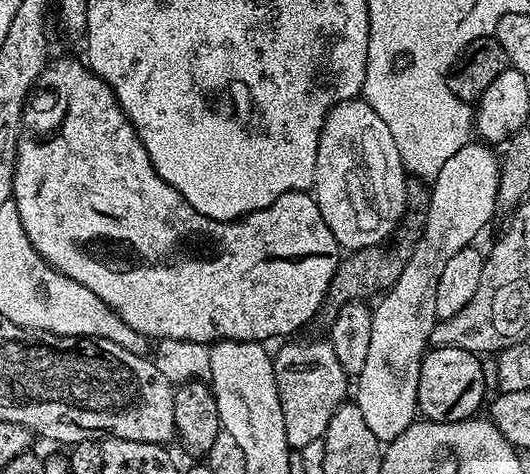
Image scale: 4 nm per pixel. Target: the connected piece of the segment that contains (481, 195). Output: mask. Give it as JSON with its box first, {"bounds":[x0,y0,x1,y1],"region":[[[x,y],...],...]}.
{"bounds":[354,142,501,442],"region":[[[469,142],[466,146],[462,146],[462,150],[458,150],[458,154],[453,154],[451,158],[446,158],[446,162],[442,166],[442,170],[438,170],[436,179],[431,181],[430,187],[432,190],[432,201],[428,207],[428,217],[426,218],[426,226],[422,238],[418,238],[418,242],[414,246],[414,254],[410,254],[410,262],[406,262],[406,266],[402,266],[402,274],[398,274],[398,282],[394,282],[392,288],[387,289],[375,301],[372,308],[372,326],[370,328],[370,347],[366,362],[362,365],[362,374],[358,374],[354,378],[354,402],[358,406],[358,410],[362,410],[362,419],[366,421],[366,426],[370,426],[371,432],[374,433],[374,438],[378,438],[382,442],[390,442],[394,438],[398,438],[398,434],[402,434],[402,430],[410,427],[418,416],[416,403],[418,402],[418,374],[420,367],[424,361],[425,352],[429,351],[430,341],[432,339],[432,331],[438,323],[436,314],[436,303],[438,302],[438,278],[442,278],[442,270],[446,267],[446,262],[450,262],[450,258],[454,258],[454,254],[458,254],[458,250],[469,247],[473,243],[472,240],[488,223],[492,220],[492,215],[497,215],[498,209],[496,199],[498,198],[500,165],[501,161],[492,152],[493,149],[484,142]]]}

